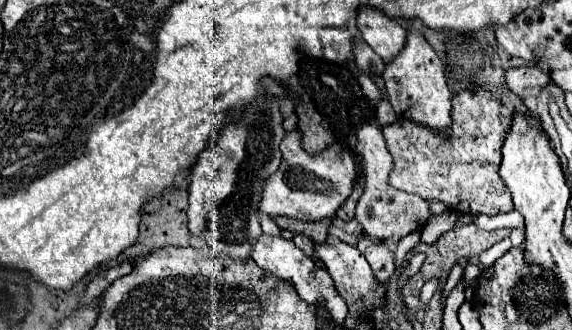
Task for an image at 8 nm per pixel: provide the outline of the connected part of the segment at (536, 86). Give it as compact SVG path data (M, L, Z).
M517 67L505 71L505 81L513 93L517 93L521 99L527 97L539 97L541 91L549 85L553 85L551 77L541 71L539 67Z

